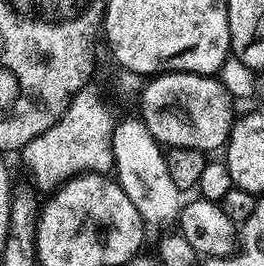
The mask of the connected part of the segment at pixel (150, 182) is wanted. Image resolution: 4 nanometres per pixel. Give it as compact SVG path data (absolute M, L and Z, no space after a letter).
M133 117L121 120L113 133L114 175L123 192L138 209L144 223L145 238L159 240L167 230L179 220L180 210L184 204L183 192L171 180L166 166L165 152L153 135L146 129L143 120Z

